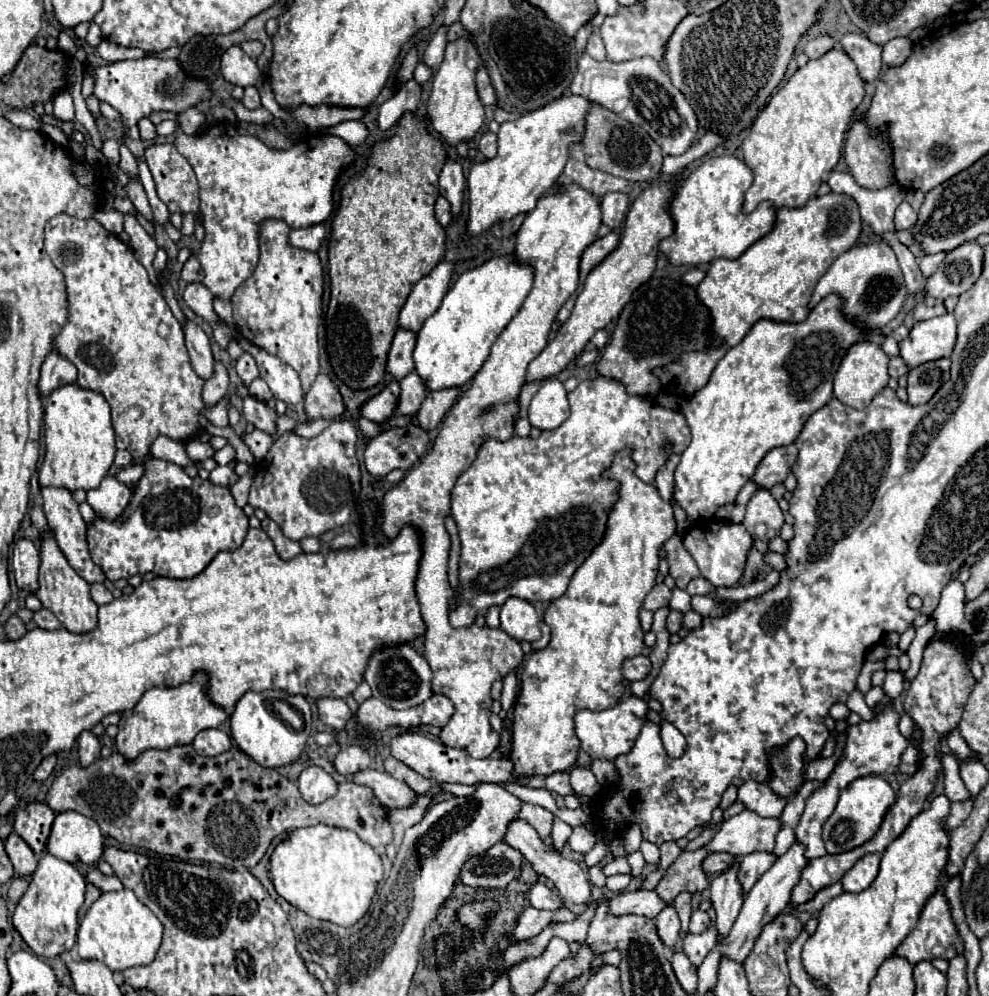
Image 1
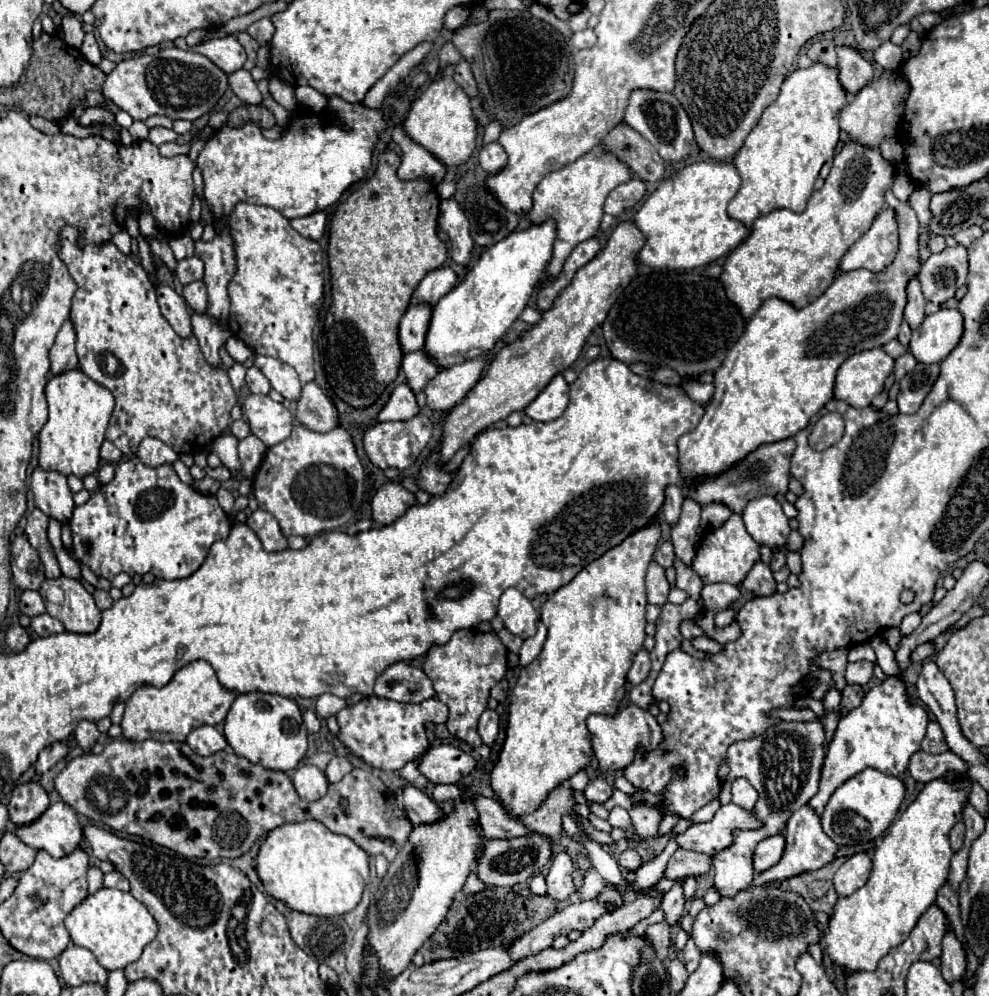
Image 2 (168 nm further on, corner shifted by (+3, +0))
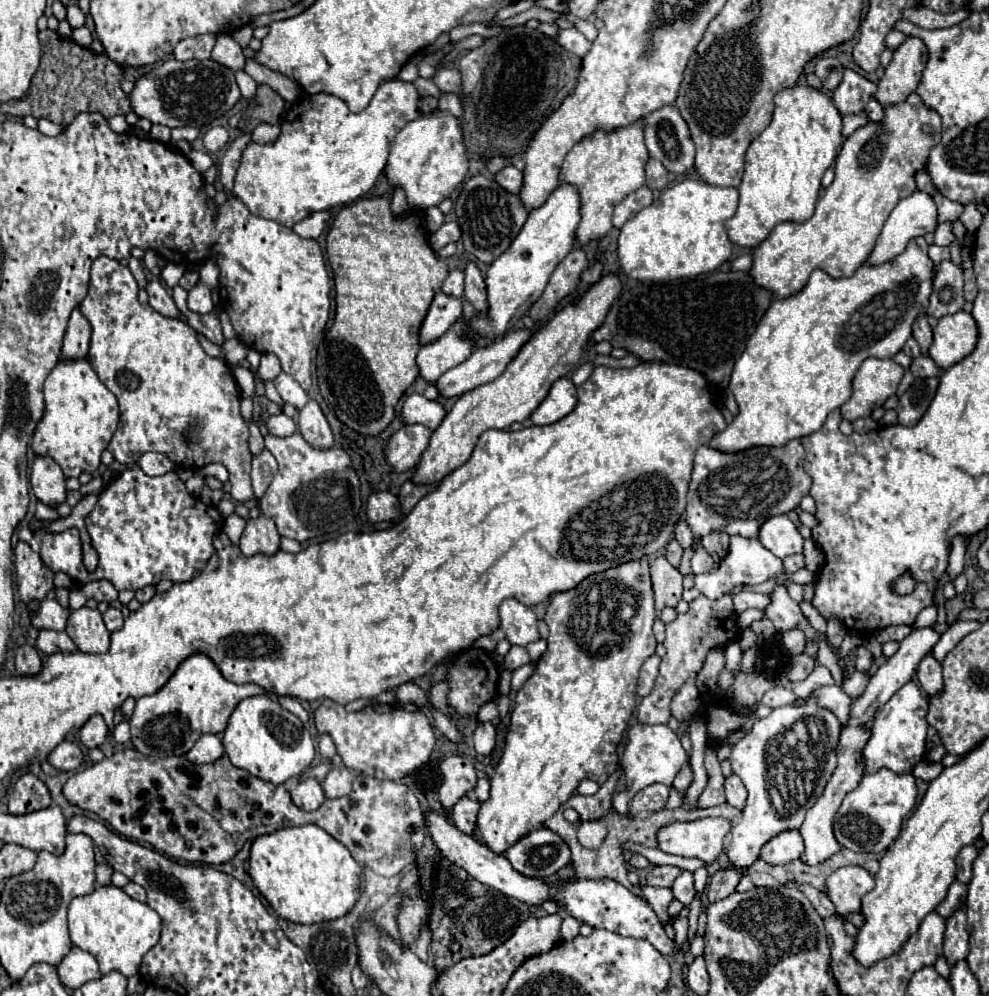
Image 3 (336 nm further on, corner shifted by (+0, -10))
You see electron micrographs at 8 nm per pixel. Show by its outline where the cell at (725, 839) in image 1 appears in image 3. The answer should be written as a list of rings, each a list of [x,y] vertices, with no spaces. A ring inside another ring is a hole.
[[[699,818],[693,822],[671,822],[657,830],[659,850],[667,854],[677,854],[685,858],[699,858],[711,864],[725,846],[725,834],[731,830],[731,824],[725,818]]]

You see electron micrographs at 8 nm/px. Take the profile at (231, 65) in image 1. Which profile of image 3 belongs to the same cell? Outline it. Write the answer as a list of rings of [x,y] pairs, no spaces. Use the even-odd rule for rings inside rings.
[[[217,34],[217,40],[215,40],[215,48],[213,48],[213,54],[211,58],[231,70],[241,70],[245,66],[245,56],[243,56],[243,50],[241,46],[231,38],[231,34]]]

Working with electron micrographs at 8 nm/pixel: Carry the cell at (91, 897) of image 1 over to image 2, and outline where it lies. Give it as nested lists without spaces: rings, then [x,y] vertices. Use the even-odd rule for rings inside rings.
[[[90,868],[88,870],[88,894],[92,896],[96,890],[100,890],[102,888],[102,872],[100,872],[100,868]]]

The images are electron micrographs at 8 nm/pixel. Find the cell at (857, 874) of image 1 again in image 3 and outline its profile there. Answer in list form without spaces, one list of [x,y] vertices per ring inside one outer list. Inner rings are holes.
[[[843,866],[843,868],[835,870],[835,872],[827,878],[827,882],[825,882],[825,888],[827,888],[825,894],[827,894],[829,900],[835,904],[837,914],[841,914],[841,916],[845,918],[847,914],[859,912],[859,908],[861,908],[861,898],[863,898],[873,886],[875,886],[875,880],[873,880],[873,876],[871,876],[865,868],[861,868],[861,866]]]

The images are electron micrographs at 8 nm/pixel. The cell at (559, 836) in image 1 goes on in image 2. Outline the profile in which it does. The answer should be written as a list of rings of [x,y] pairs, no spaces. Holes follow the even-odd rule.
[[[558,852],[554,856],[554,862],[552,862],[548,874],[546,874],[548,896],[550,898],[554,898],[554,900],[566,900],[574,892],[572,872],[574,872],[572,858],[566,852]]]

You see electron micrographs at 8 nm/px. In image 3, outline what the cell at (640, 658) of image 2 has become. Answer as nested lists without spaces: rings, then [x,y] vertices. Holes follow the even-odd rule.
[[[653,654],[651,658],[645,660],[645,664],[641,668],[641,674],[639,674],[639,688],[637,688],[639,696],[647,696],[653,690],[657,670],[659,670],[659,662],[661,662],[661,658],[657,654]]]

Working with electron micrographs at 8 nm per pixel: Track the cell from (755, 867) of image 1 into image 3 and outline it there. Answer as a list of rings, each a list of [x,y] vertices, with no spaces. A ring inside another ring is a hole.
[[[785,830],[773,836],[761,850],[761,858],[769,864],[791,862],[791,858],[801,858],[805,846],[799,830]]]

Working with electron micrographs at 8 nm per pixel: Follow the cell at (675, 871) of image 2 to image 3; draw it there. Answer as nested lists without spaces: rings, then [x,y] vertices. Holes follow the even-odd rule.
[[[653,866],[647,872],[647,884],[649,886],[667,886],[671,888],[671,884],[675,882],[675,878],[681,874],[679,868],[675,866]]]

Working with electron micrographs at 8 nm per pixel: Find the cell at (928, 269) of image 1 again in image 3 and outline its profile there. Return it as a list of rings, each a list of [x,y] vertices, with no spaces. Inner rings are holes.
[[[951,222],[939,224],[939,228],[935,230],[935,244],[949,246],[953,240],[955,240],[955,234],[953,234],[953,228],[951,228]]]

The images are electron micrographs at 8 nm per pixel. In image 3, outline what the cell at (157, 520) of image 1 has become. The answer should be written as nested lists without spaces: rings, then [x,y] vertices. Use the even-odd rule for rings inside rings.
[[[139,466],[121,472],[105,486],[91,514],[85,518],[91,546],[97,552],[97,570],[87,572],[81,554],[81,538],[77,528],[59,534],[35,530],[31,548],[41,556],[43,564],[53,572],[65,572],[69,578],[87,584],[93,580],[109,580],[117,590],[139,590],[159,580],[187,582],[201,572],[215,552],[213,536],[223,526],[223,516],[215,506],[201,502],[185,490],[175,472],[163,476],[147,476]]]

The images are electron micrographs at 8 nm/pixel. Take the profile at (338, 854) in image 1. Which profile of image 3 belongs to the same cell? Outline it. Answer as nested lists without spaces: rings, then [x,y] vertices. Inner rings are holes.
[[[291,826],[257,836],[249,854],[249,876],[277,916],[297,922],[327,922],[341,918],[359,898],[361,866],[351,852],[319,826]]]

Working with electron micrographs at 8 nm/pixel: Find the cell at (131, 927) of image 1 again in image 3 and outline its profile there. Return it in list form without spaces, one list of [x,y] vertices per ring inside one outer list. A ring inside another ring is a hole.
[[[107,884],[97,886],[91,894],[73,898],[69,906],[69,936],[71,942],[93,954],[103,974],[119,970],[123,976],[139,974],[139,966],[149,948],[155,946],[161,934],[159,914],[143,902],[133,900],[121,888]]]

